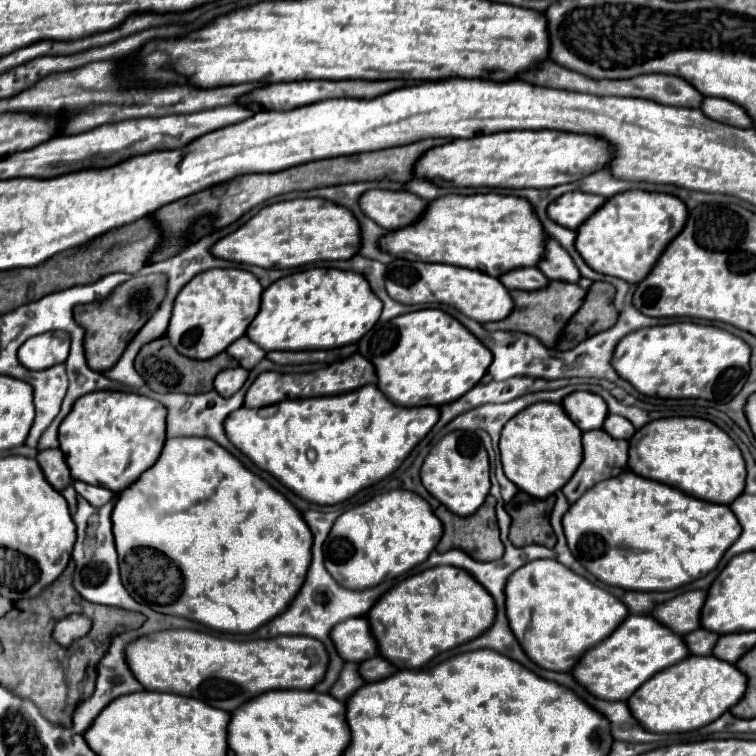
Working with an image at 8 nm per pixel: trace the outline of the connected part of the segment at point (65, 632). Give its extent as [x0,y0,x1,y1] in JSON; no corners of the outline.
[53,614,91,648]

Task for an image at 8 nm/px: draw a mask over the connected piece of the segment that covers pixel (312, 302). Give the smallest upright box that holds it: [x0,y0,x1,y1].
[247,268,381,352]

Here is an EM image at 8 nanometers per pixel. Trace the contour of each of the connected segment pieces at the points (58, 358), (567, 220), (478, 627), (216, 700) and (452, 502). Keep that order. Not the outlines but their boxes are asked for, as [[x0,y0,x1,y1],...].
[[19,332,69,370],[547,192,605,230],[367,566,495,670],[127,630,329,712],[421,432,489,516]]

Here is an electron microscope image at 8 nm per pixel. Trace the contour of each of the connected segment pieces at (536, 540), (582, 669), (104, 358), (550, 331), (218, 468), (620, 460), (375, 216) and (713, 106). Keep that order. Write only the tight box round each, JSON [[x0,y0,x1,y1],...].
[[505,492,557,548],[573,616,689,700],[75,274,167,372],[483,280,585,346],[113,438,313,634],[565,430,629,502],[359,190,427,230],[699,98,753,128]]

